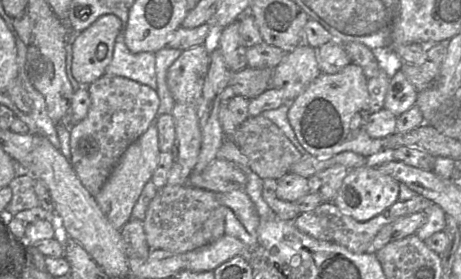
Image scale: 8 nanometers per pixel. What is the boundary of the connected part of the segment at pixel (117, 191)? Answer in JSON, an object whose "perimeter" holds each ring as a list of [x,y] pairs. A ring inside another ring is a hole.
{"perimeter":[[[154,123],[126,149],[100,192],[94,197],[103,214],[117,230],[121,231],[130,221],[144,186],[152,179],[158,166],[160,154],[158,131]]]}

